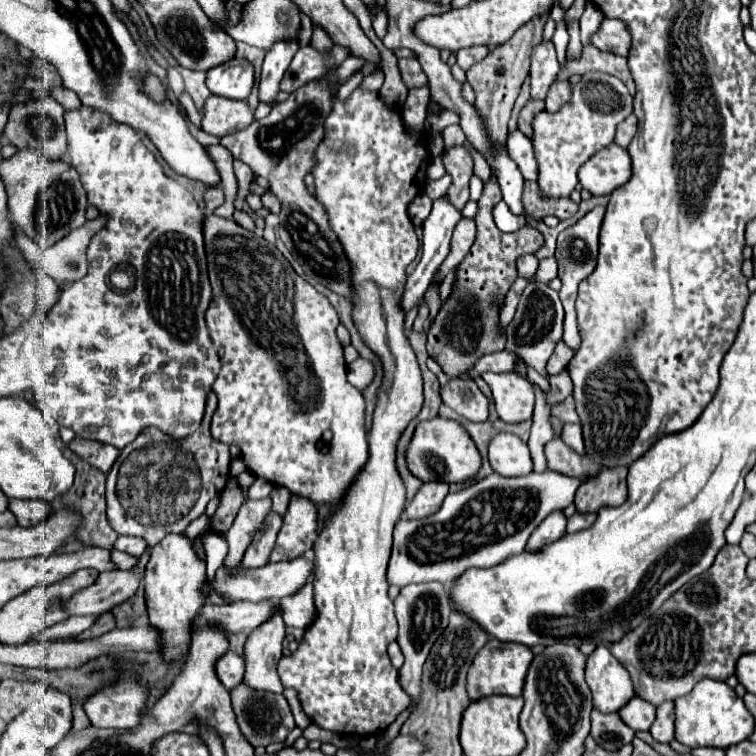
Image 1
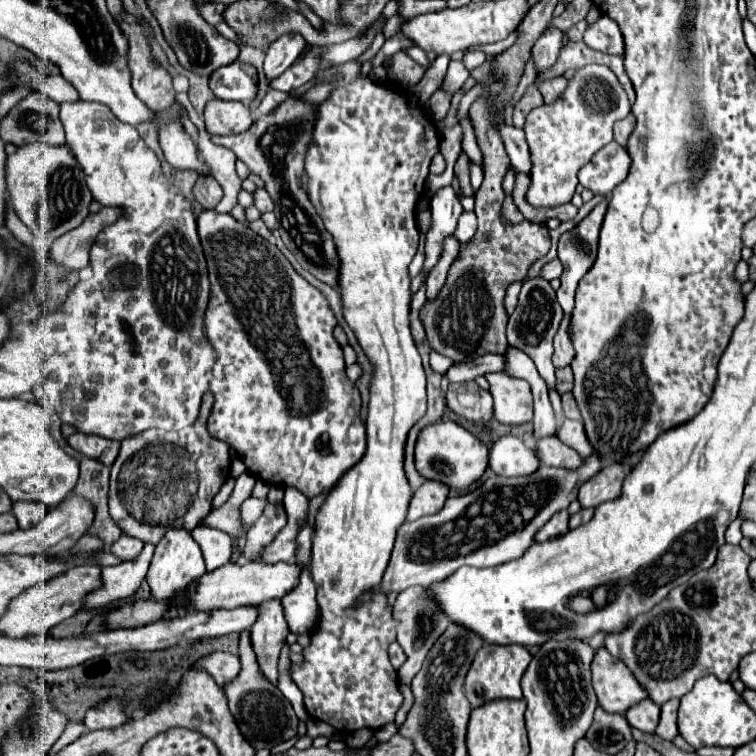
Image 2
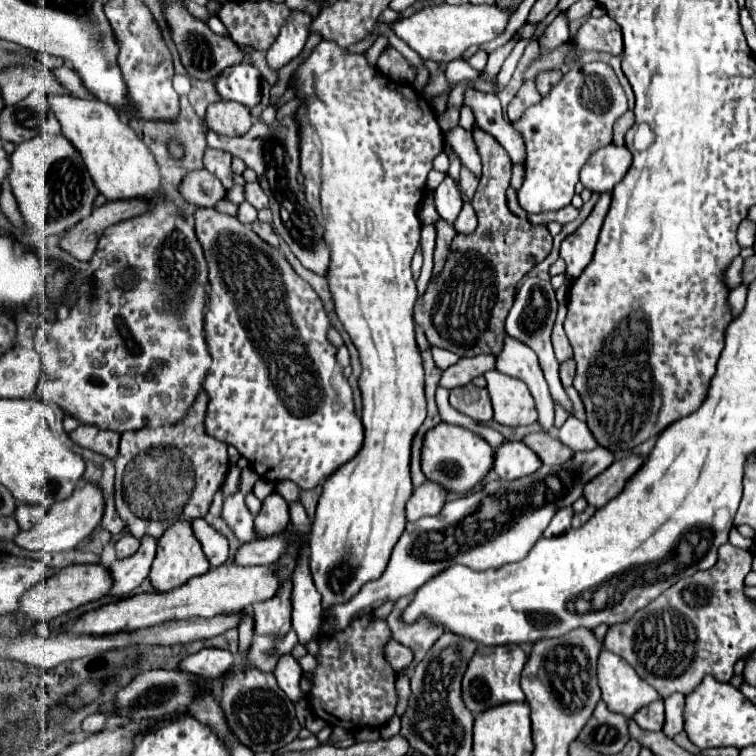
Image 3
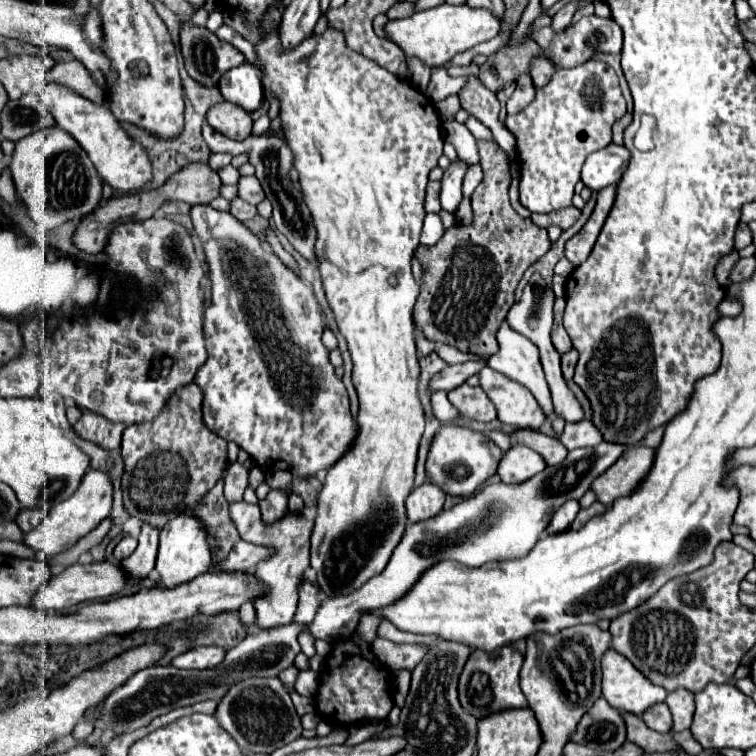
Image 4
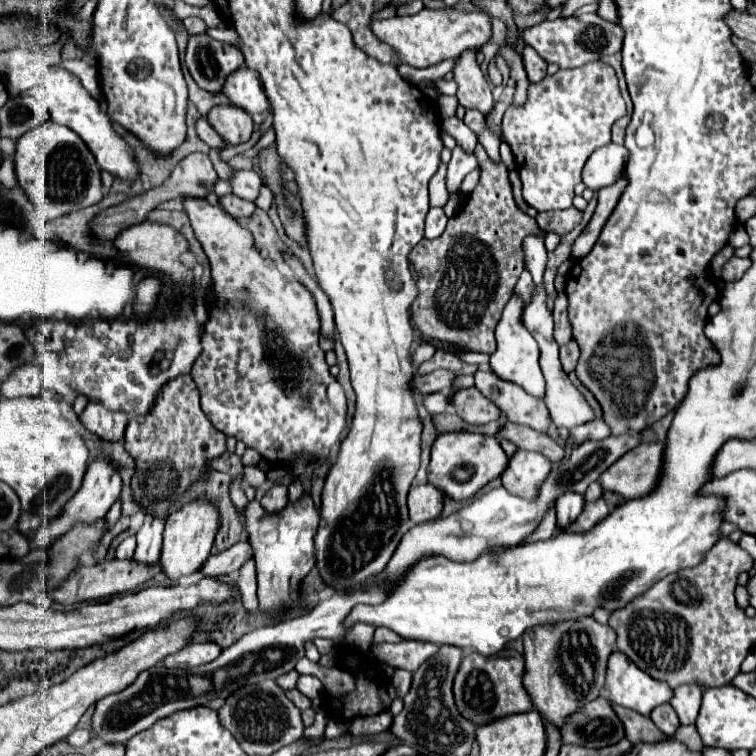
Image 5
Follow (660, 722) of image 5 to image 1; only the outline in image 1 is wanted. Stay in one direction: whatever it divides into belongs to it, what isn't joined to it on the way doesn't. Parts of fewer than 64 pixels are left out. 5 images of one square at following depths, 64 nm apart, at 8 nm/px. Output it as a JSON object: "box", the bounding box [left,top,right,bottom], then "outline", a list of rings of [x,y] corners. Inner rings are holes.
{"box":[618,698,656,730],"outline":[[[632,698],[624,708],[620,708],[618,714],[632,730],[648,730],[656,718],[656,706],[648,704],[646,700]]]}

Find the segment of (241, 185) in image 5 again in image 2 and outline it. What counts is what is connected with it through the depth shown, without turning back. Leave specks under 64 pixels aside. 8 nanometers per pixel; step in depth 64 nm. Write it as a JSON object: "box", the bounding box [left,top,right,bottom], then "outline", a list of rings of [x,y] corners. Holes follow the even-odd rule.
{"box":[252,188,274,212],"outline":[[[256,188],[256,190],[252,192],[252,196],[254,196],[254,206],[256,206],[260,212],[270,212],[270,210],[274,210],[274,202],[272,202],[272,198],[268,196],[268,192],[266,192],[264,188]]]}

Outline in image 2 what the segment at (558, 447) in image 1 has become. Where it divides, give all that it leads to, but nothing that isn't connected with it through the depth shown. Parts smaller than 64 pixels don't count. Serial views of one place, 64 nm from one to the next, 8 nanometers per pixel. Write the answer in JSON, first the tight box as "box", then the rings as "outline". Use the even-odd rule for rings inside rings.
{"box":[532,436,582,468],"outline":[[[546,436],[544,440],[532,442],[534,450],[538,452],[538,458],[544,466],[556,466],[556,468],[578,468],[582,464],[582,458],[576,450],[562,444],[558,436]]]}

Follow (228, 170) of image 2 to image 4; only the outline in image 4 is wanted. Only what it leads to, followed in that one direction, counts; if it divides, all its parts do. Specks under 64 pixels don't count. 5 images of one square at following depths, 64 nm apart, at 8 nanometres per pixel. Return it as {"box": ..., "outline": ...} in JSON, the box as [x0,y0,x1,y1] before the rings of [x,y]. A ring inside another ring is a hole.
{"box":[208,154,232,170],"outline":[[[210,154],[208,164],[210,164],[212,170],[220,170],[220,168],[228,166],[230,160],[232,160],[232,154]]]}

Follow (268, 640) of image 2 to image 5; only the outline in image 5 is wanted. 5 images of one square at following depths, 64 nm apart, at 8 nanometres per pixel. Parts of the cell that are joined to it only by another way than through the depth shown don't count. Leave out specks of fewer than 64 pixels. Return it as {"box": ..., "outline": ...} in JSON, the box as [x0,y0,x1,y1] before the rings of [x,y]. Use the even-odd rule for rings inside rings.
{"box":[244,494,320,610],"outline":[[[304,494],[296,502],[288,502],[280,512],[268,512],[256,500],[248,504],[244,526],[248,530],[248,540],[254,548],[258,570],[258,600],[262,610],[274,610],[280,604],[290,604],[296,600],[296,588],[300,580],[316,564],[314,536],[318,532],[318,518],[320,516],[314,508],[310,494]]]}

